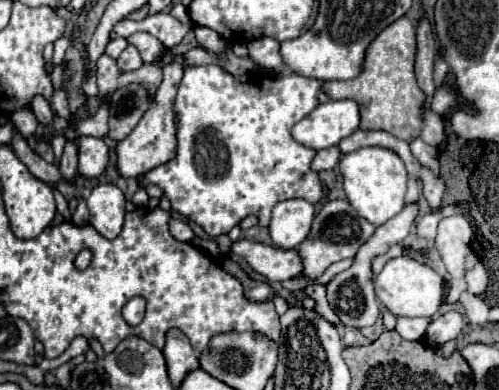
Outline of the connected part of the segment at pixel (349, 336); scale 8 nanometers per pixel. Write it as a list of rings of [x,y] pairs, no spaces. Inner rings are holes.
[[[335,324],[335,328],[341,334],[343,346],[365,346],[365,344],[369,344],[369,340],[357,328],[349,328],[343,324]]]

